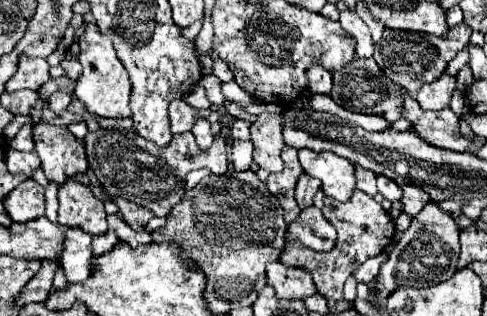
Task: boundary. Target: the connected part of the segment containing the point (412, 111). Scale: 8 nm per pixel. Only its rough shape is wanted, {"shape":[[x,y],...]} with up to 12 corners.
{"shape":[[404,97],[410,129],[430,145],[468,149],[452,109],[422,111]]}

